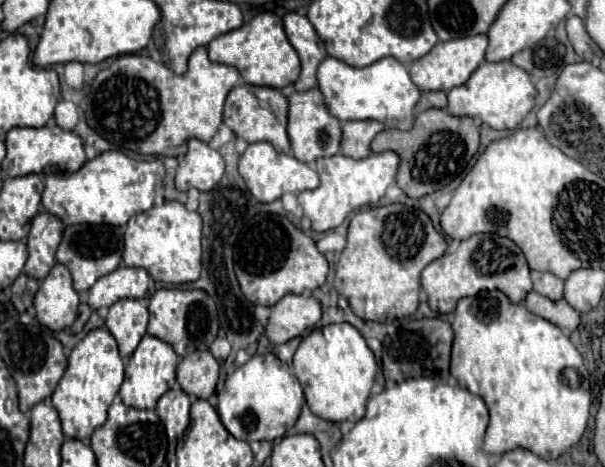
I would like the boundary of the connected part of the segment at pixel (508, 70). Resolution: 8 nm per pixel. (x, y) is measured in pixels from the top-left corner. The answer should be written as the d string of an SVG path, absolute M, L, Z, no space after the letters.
M481 62L471 78L457 88L447 92L447 110L453 116L479 118L483 124L495 130L513 130L529 114L535 104L535 86L527 72L511 62Z

